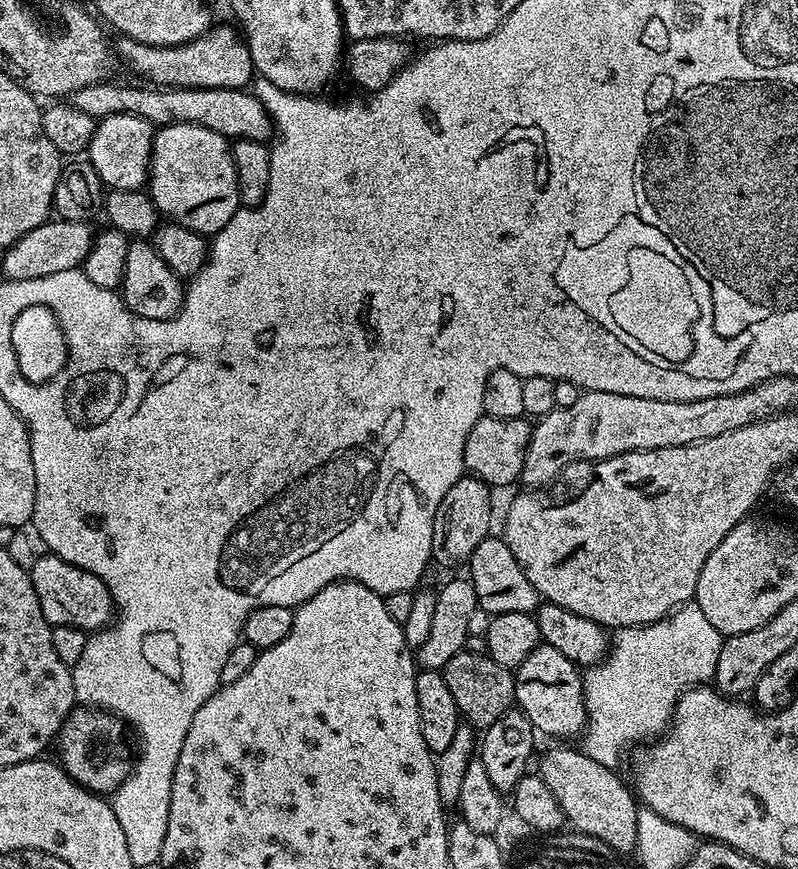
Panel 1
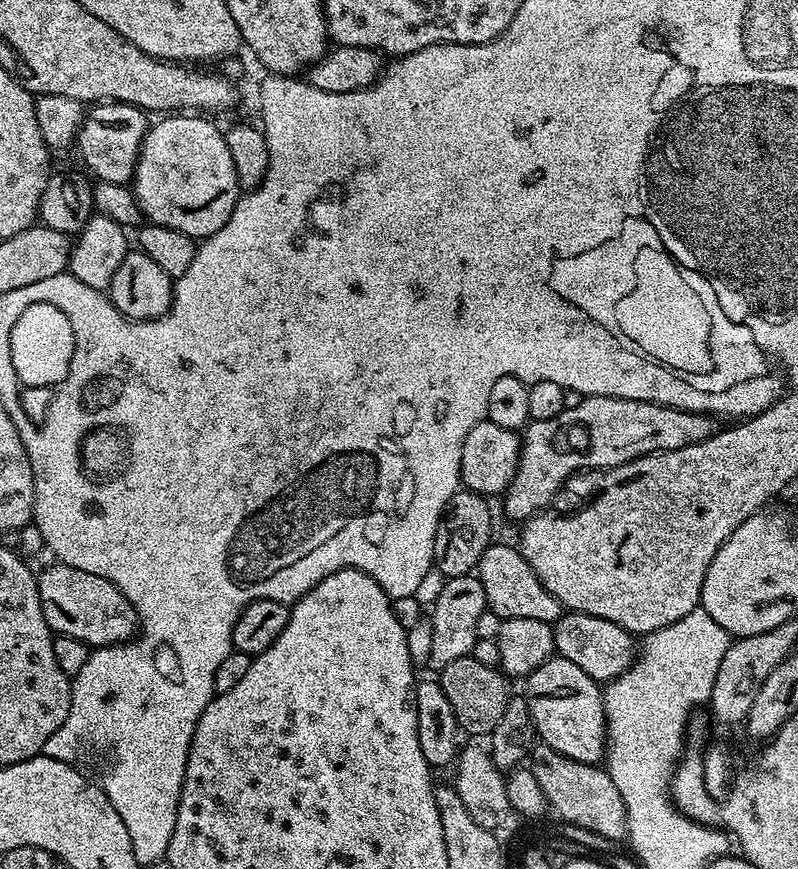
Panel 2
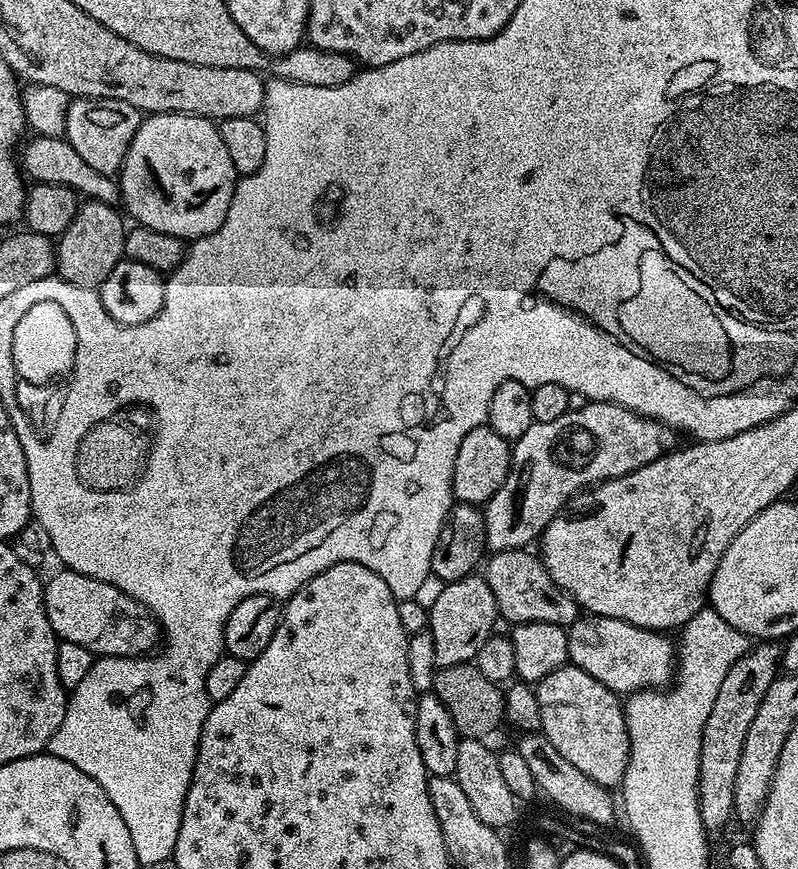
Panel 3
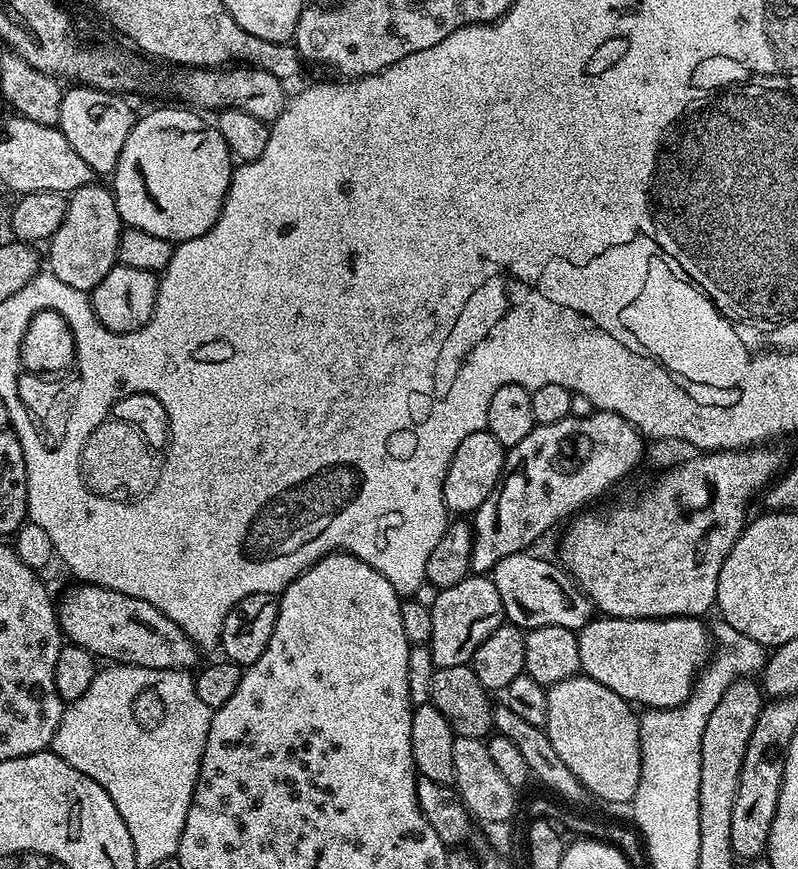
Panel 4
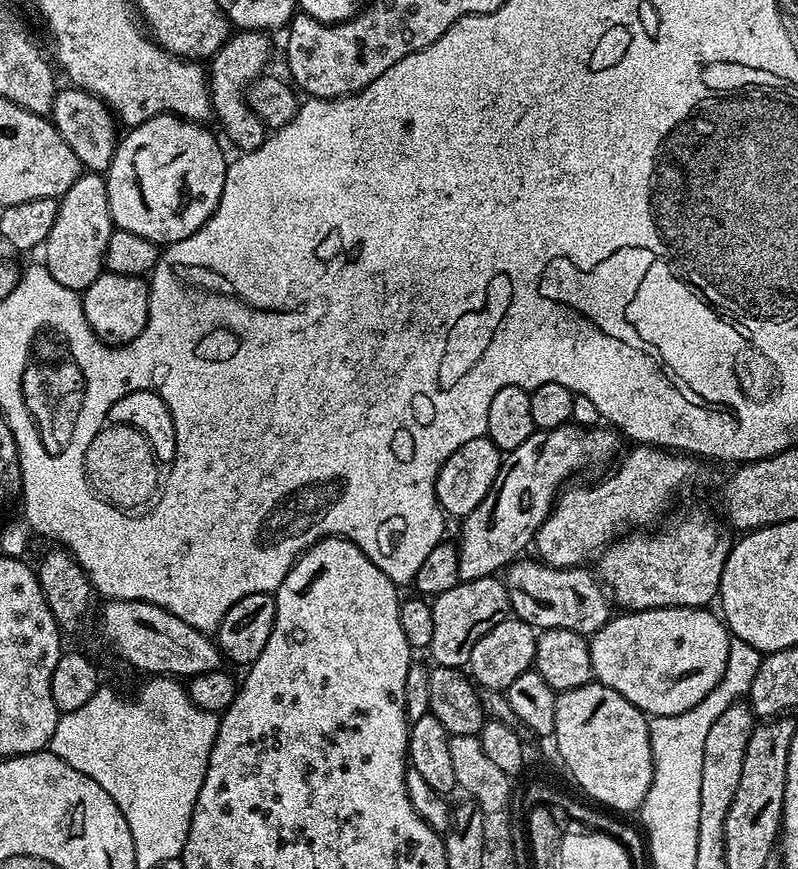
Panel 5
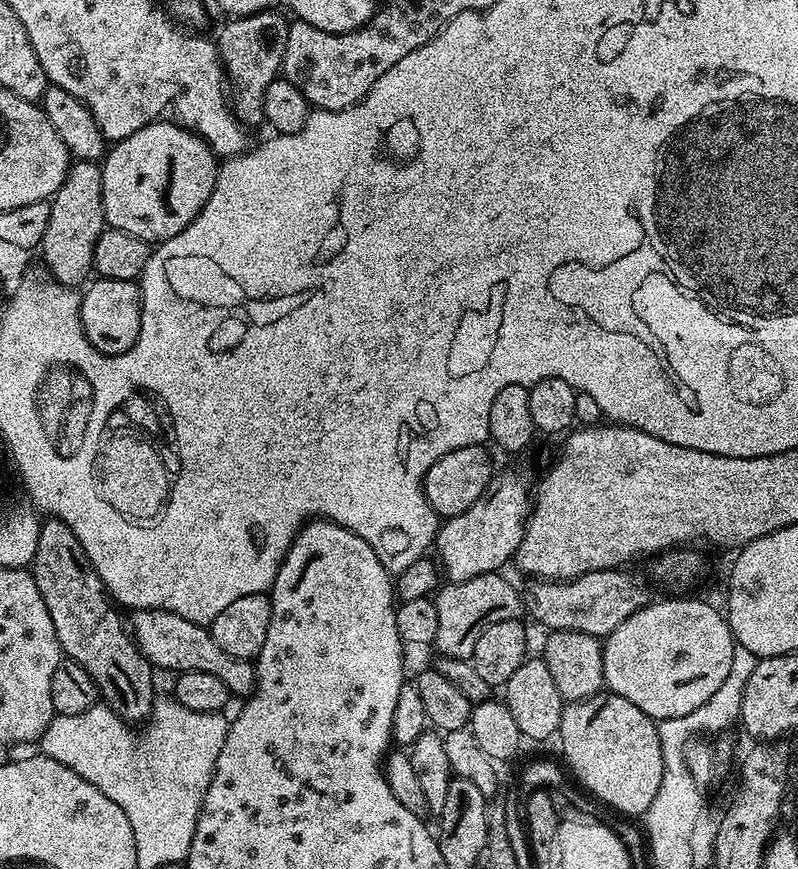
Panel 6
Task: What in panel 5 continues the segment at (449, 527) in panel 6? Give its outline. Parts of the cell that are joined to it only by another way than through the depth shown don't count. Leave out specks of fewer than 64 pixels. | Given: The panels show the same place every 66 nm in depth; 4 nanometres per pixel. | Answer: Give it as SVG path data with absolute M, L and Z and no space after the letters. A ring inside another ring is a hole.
M569 422L560 428L537 430L522 446L503 457L494 486L471 514L463 517L458 539L461 580L486 578L507 569L523 553L520 551L535 541L537 530L552 513L558 493L571 481L568 479L575 472L599 464L611 465L617 459L621 437L611 427L600 427L604 428L579 428L576 422Z

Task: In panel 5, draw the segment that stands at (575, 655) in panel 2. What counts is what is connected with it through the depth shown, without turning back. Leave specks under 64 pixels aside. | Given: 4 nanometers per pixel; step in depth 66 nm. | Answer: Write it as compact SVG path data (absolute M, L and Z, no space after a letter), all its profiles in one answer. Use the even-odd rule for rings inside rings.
M666 607L611 617L589 637L593 677L617 690L648 716L673 716L698 704L717 685L732 639L721 617L708 608Z

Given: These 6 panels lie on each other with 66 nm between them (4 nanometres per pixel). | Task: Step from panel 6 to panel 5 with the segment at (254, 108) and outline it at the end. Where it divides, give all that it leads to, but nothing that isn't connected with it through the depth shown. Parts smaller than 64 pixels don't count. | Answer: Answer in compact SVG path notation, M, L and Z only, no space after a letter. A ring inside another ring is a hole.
M236 30L228 41L210 57L210 95L212 116L224 131L223 139L240 152L253 152L262 146L266 138L264 124L248 104L247 90L259 76L265 75L268 59L272 56L272 44L263 31Z

